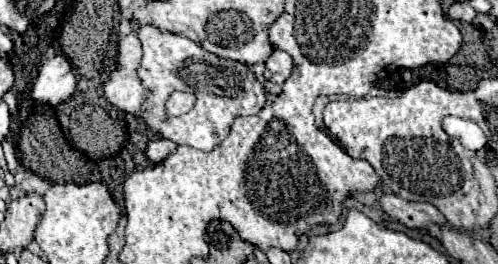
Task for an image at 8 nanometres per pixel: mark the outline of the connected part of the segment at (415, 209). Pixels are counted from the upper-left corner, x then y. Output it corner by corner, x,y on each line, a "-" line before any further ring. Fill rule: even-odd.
384,194
380,198
380,206
388,216
392,216
394,220
410,228
428,228
430,224
438,224
438,226
448,224
442,212
430,202
408,202
394,194

